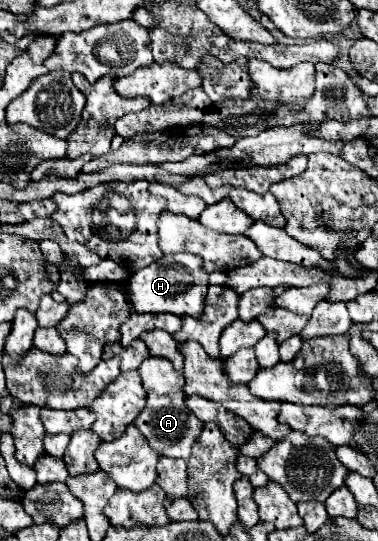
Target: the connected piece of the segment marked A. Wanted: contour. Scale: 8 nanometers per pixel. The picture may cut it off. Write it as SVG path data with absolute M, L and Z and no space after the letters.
M152 356L146 358L138 370L140 370L142 386L148 394L148 400L146 400L146 408L140 412L140 416L134 422L136 428L144 434L144 438L148 438L152 448L162 456L188 460L196 434L202 430L204 424L186 408L186 402L184 402L186 396L182 392L184 388L182 374L178 374L172 368L172 364L168 364L168 360L152 358Z

